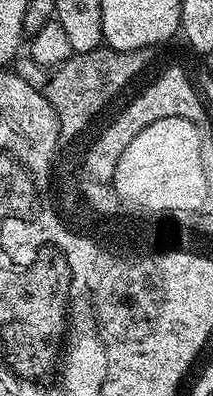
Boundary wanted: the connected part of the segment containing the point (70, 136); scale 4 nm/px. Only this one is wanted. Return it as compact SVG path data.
M102 46L92 49L91 52L74 54L67 59L63 65L56 67L53 76L45 87L49 103L56 110L56 118L59 120L58 129L54 131L53 149L60 151L71 143L85 128L91 120L133 79L139 78L143 73L141 66L149 60L151 52L137 52L135 49L117 50Z

